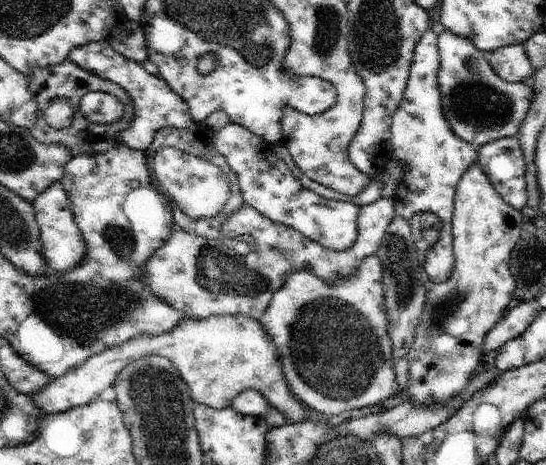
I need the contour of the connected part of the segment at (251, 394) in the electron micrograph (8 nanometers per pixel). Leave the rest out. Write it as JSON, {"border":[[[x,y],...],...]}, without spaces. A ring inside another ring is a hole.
{"border":[[[249,389],[238,394],[232,401],[232,407],[241,414],[263,418],[269,428],[277,428],[286,423],[285,416],[277,408],[273,408],[257,390]]]}

